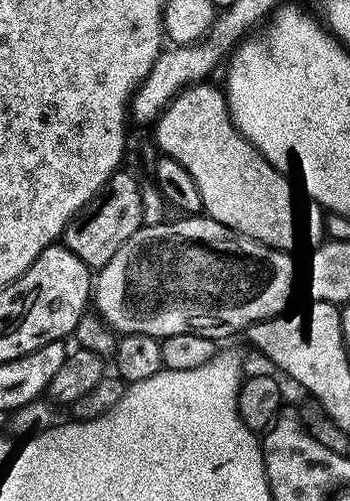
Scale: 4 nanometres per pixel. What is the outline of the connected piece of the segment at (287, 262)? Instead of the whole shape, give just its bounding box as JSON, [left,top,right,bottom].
[91,216,297,340]

